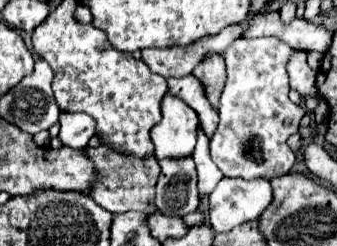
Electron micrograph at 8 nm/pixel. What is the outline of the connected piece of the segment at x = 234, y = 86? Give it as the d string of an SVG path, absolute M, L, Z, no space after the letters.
M238 39L226 53L226 83L220 97L220 123L210 139L212 161L226 177L266 177L286 175L296 161L296 155L286 145L286 139L298 131L306 109L288 99L286 65L298 49L274 39Z

